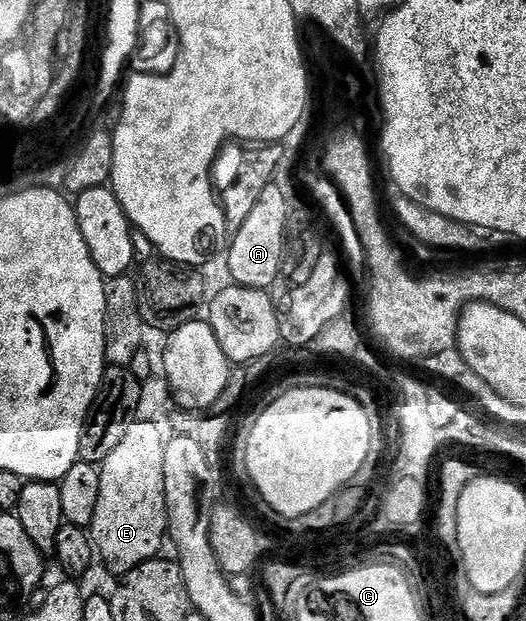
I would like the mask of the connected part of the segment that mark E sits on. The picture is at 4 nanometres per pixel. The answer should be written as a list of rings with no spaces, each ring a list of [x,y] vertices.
[[[150,418],[136,419],[129,432],[119,443],[117,450],[105,458],[99,468],[101,478],[101,494],[97,498],[97,514],[93,514],[93,522],[89,535],[94,543],[100,561],[107,563],[111,572],[126,574],[141,566],[146,560],[156,559],[163,548],[163,539],[169,536],[167,523],[167,503],[165,502],[165,446],[167,440],[163,436],[164,429]]]

